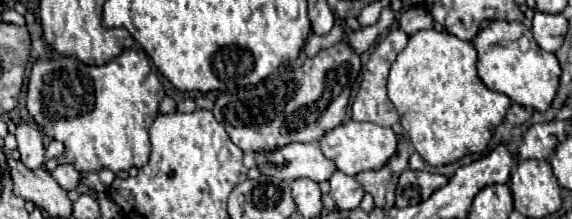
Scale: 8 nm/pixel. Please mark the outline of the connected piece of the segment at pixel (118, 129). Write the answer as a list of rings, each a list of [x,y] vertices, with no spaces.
[[[124,49],[104,65],[86,65],[68,55],[38,59],[28,81],[26,109],[48,137],[64,143],[64,153],[58,159],[50,159],[46,163],[48,169],[70,163],[78,171],[98,173],[100,169],[110,169],[118,173],[148,163],[148,129],[158,117],[162,99],[162,83],[152,71],[146,53]]]

